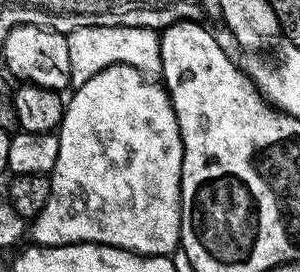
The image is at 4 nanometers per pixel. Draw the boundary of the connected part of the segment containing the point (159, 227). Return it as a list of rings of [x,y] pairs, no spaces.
[[[116,62],[113,66],[103,68],[72,92],[73,99],[68,99],[65,114],[61,117],[61,125],[56,131],[59,140],[59,160],[55,160],[55,168],[48,175],[51,184],[51,196],[47,196],[47,204],[43,204],[43,212],[32,219],[31,238],[39,246],[69,246],[73,242],[98,242],[104,246],[117,246],[121,250],[133,250],[137,254],[160,254],[169,256],[178,249],[181,240],[181,169],[183,168],[183,152],[185,145],[179,132],[177,113],[169,99],[169,91],[160,81],[148,82],[146,75],[135,66]]]

